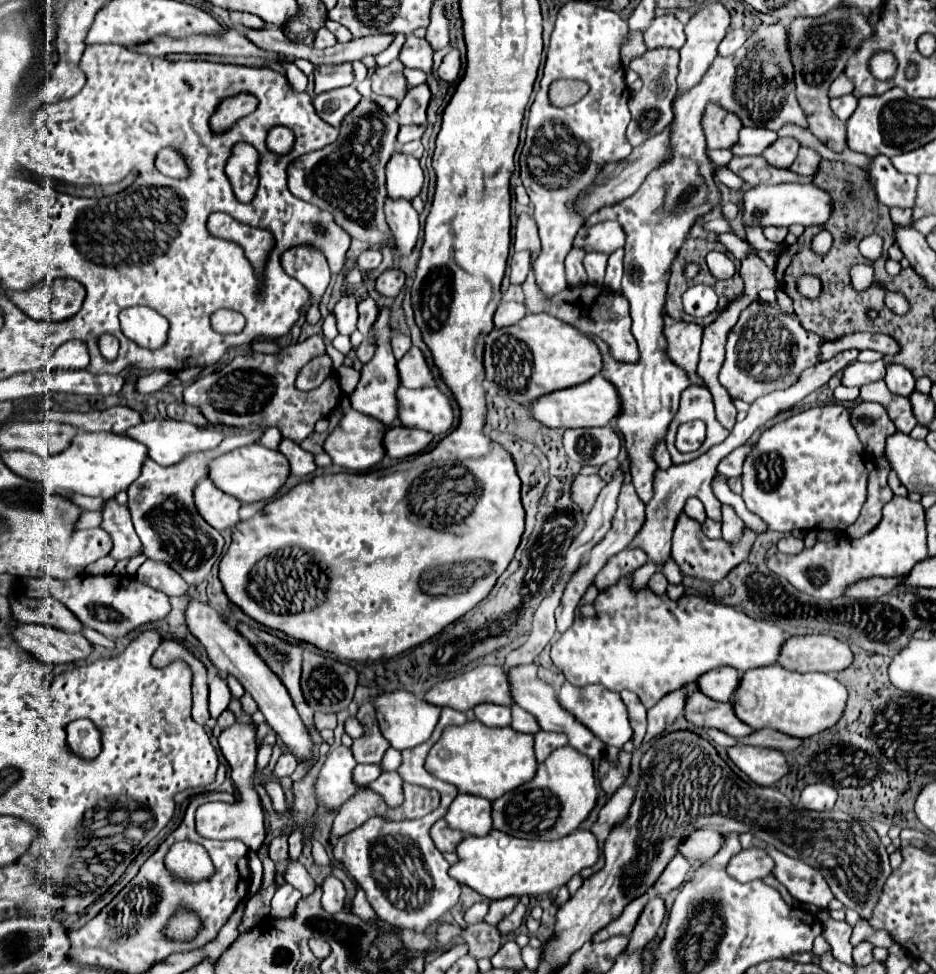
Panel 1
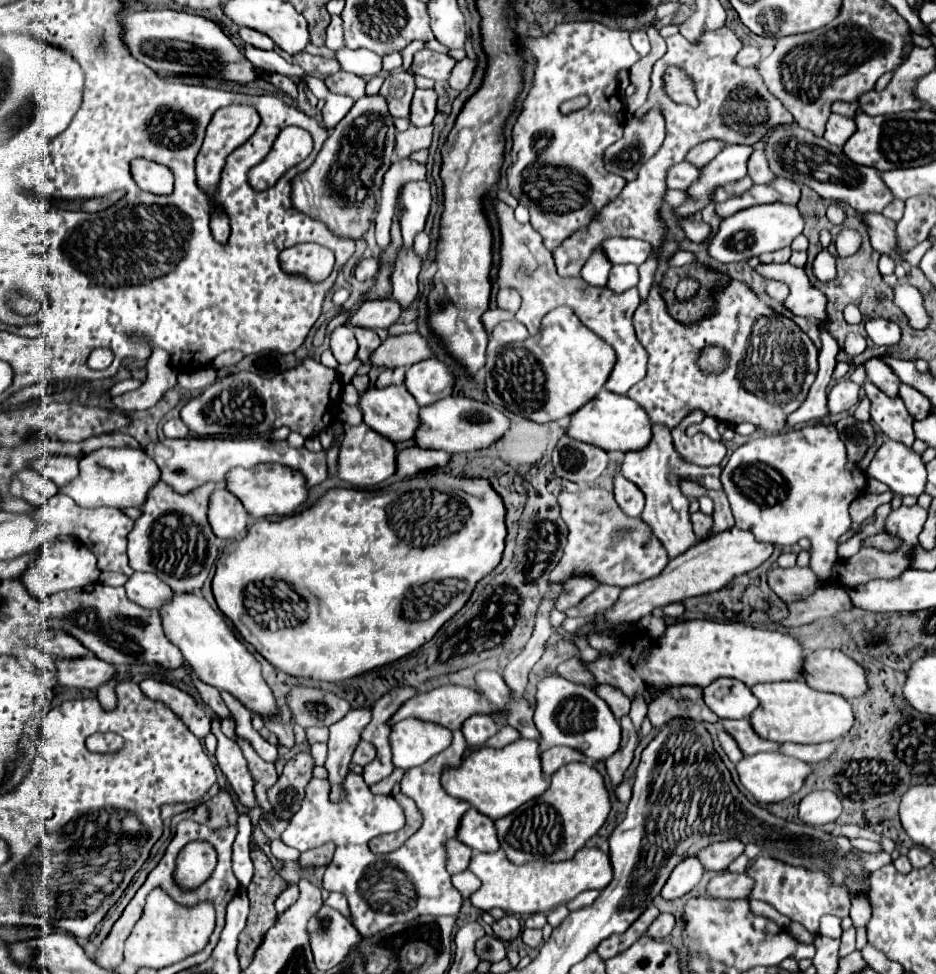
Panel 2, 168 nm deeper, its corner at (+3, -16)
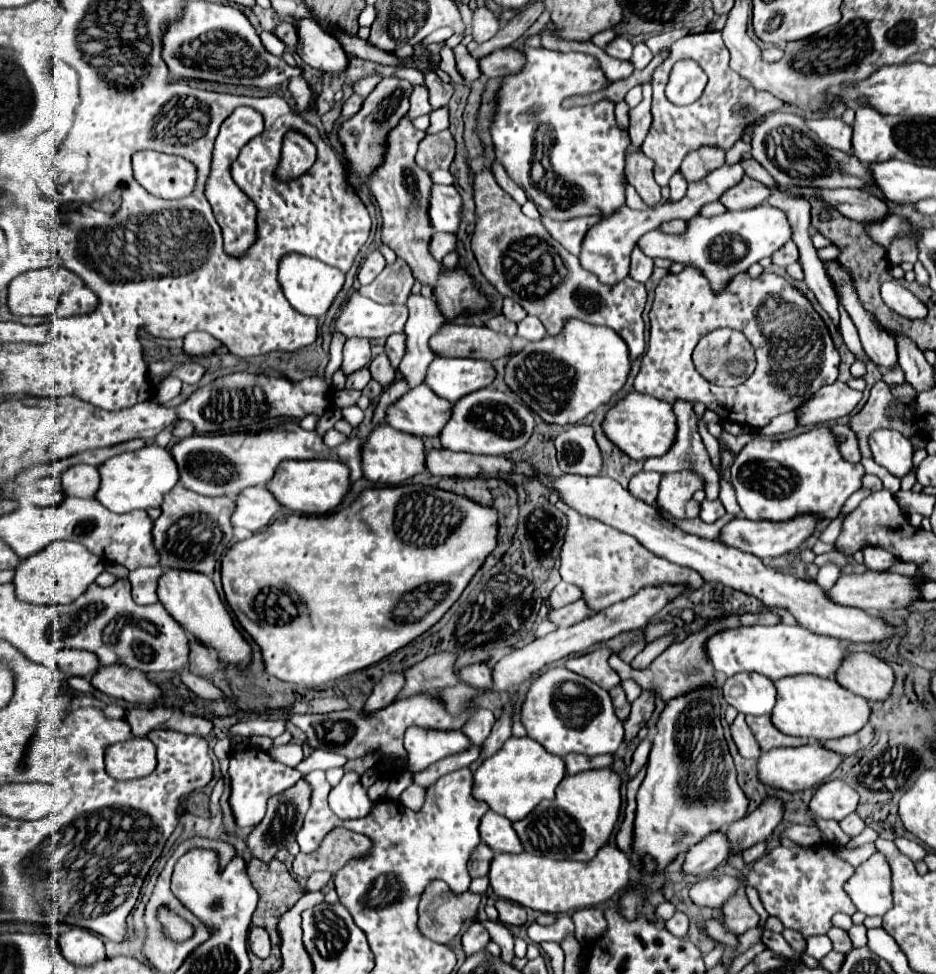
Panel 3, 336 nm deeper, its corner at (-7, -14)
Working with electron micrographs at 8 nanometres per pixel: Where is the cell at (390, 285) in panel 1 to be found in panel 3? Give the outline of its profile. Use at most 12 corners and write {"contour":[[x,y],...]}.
{"contour":[[352,294],[334,330],[346,338],[404,332],[406,306]]}

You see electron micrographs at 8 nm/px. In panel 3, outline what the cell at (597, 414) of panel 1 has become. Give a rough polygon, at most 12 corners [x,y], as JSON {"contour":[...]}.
{"contour":[[630,392],[606,412],[606,438],[632,460],[666,454],[668,402]]}

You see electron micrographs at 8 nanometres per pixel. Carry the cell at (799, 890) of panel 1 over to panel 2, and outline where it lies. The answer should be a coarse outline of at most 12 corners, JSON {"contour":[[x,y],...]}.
{"contour":[[758,856],[748,900],[816,934],[848,916],[850,896],[828,872]]}

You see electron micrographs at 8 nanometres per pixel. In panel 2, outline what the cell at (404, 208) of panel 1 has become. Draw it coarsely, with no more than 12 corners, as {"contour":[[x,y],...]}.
{"contour":[[400,248],[392,300],[402,310],[418,296],[420,258]]}

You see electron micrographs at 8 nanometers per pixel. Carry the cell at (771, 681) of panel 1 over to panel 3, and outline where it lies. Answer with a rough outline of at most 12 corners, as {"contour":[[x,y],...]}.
{"contour":[[786,676],[772,724],[830,740],[858,732],[870,704],[836,680]]}

